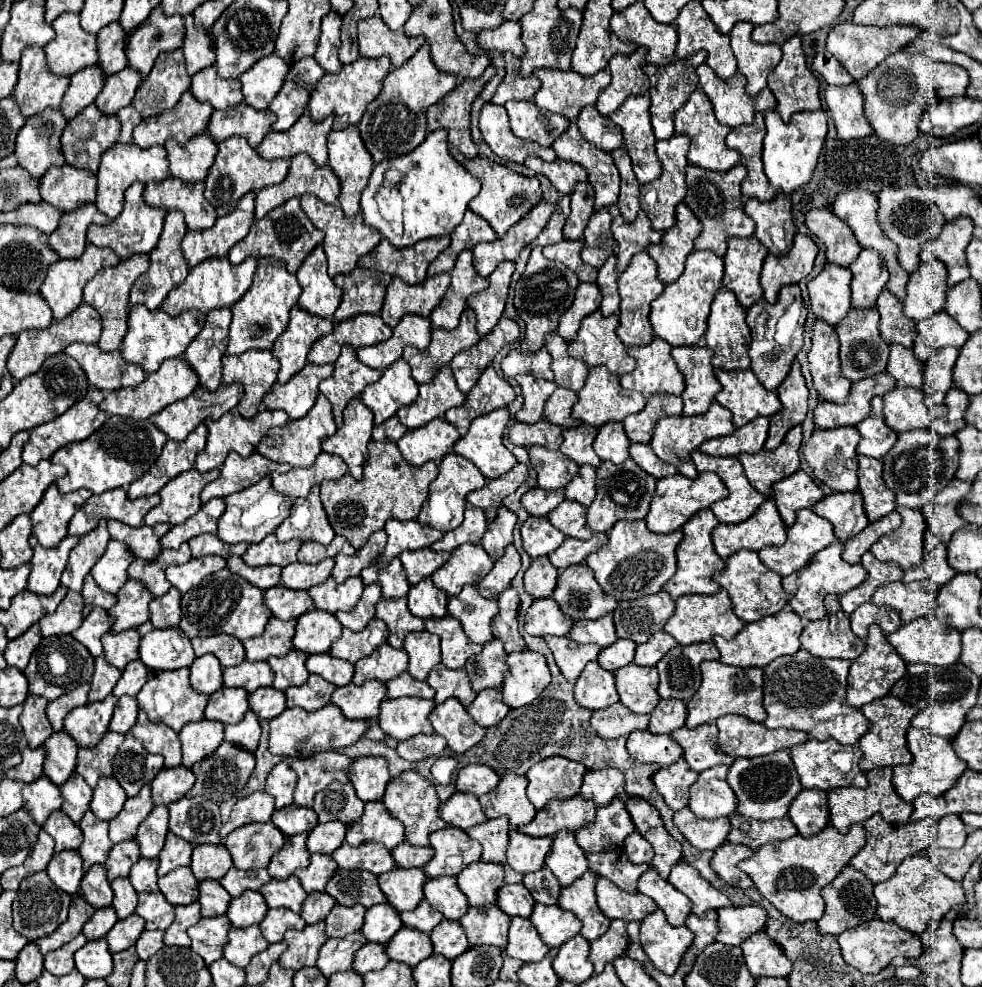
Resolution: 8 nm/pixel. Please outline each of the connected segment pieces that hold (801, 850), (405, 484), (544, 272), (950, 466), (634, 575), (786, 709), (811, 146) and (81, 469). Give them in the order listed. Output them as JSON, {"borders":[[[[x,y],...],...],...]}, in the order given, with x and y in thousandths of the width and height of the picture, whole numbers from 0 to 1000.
{"borders":[[[[843,836],[835,844],[817,848],[811,846],[800,852],[790,852],[774,858],[764,870],[754,874],[754,880],[768,893],[772,903],[800,929],[811,935],[833,933],[839,927],[837,899],[849,893],[866,870],[882,856],[882,842],[878,836],[868,836],[862,846]]],[[[377,447],[375,457],[369,487],[352,479],[346,485],[326,489],[328,512],[336,524],[338,536],[350,542],[363,556],[373,550],[377,540],[391,536],[395,526],[424,526],[436,502],[436,493],[446,481],[446,471],[442,467],[432,469],[432,473],[422,473],[411,467],[405,451],[399,447]]],[[[544,250],[538,262],[538,268],[532,277],[532,281],[525,287],[525,297],[523,297],[523,311],[530,319],[530,323],[536,327],[534,343],[530,348],[530,354],[534,358],[544,358],[554,352],[554,341],[556,337],[562,337],[568,333],[568,323],[570,319],[582,309],[587,291],[591,289],[589,281],[585,275],[578,275],[574,266],[570,264],[560,264],[552,258],[550,250]]],[[[929,435],[914,441],[908,457],[900,461],[898,483],[910,497],[912,510],[927,516],[939,516],[957,495],[961,495],[974,481],[978,451],[971,441],[955,441],[951,435]]],[[[629,528],[621,540],[619,550],[613,552],[607,560],[601,560],[597,564],[597,572],[605,579],[607,589],[615,595],[617,601],[623,601],[627,607],[650,607],[652,603],[664,603],[674,597],[674,593],[688,581],[688,554],[695,548],[695,538],[684,538],[678,542],[664,540],[658,534],[658,528]]],[[[821,658],[782,672],[778,676],[778,718],[782,722],[778,735],[782,739],[815,739],[835,751],[851,749],[857,755],[874,753],[886,733],[876,718],[862,712],[864,678],[866,670],[829,666]]],[[[837,110],[833,112],[815,112],[804,119],[802,125],[796,123],[790,112],[778,114],[780,123],[780,139],[778,139],[778,151],[776,151],[776,163],[782,183],[796,191],[798,196],[807,196],[823,185],[827,179],[827,173],[831,169],[835,151],[841,141],[841,117]]],[[[110,422],[108,429],[96,439],[92,441],[90,445],[86,447],[79,447],[79,449],[71,449],[71,451],[65,451],[63,455],[59,455],[53,463],[53,469],[61,469],[69,475],[69,479],[57,487],[57,493],[61,495],[61,499],[71,499],[71,497],[77,497],[77,495],[92,495],[94,499],[106,499],[106,497],[112,497],[112,495],[118,495],[118,493],[130,493],[136,485],[143,485],[155,471],[157,467],[163,463],[163,457],[167,453],[167,449],[171,447],[171,443],[157,431],[153,429],[151,425],[132,425],[132,422]]]]}

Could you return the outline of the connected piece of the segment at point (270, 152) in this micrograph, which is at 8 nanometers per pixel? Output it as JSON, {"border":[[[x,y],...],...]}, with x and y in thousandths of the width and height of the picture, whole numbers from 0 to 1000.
{"border":[[[310,114],[293,133],[275,133],[261,151],[269,161],[297,161],[301,155],[314,155],[324,167],[334,167],[332,139],[338,131],[338,117],[320,123]]]}

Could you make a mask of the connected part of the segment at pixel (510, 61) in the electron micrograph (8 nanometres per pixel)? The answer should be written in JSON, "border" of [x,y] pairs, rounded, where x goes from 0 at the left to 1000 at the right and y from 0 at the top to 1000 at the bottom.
{"border":[[[513,54],[513,62],[515,62],[515,78],[507,86],[505,96],[501,98],[501,104],[513,106],[515,102],[521,102],[521,100],[527,100],[527,102],[542,100],[546,96],[546,92],[550,90],[548,78],[546,76],[532,78],[530,76],[530,60],[523,54]]]}

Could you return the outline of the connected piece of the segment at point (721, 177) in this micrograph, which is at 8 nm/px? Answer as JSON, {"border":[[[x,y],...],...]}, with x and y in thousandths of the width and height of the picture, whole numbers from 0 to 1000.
{"border":[[[701,167],[699,169],[699,187],[701,198],[697,206],[703,210],[703,214],[715,224],[717,232],[709,242],[709,252],[723,252],[729,258],[739,256],[739,246],[743,240],[764,240],[768,236],[766,222],[758,216],[756,208],[756,196],[754,196],[754,183],[760,179],[760,169],[749,167],[737,175],[725,175],[721,171]]]}

